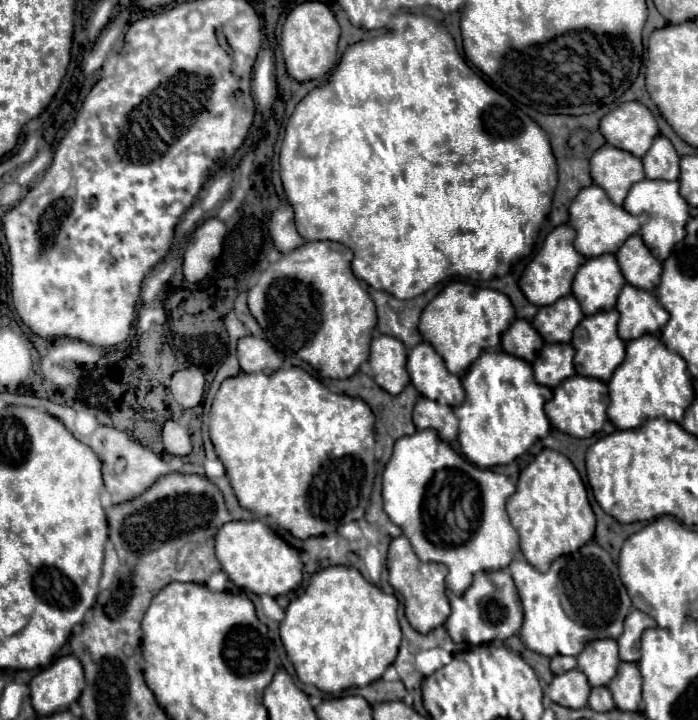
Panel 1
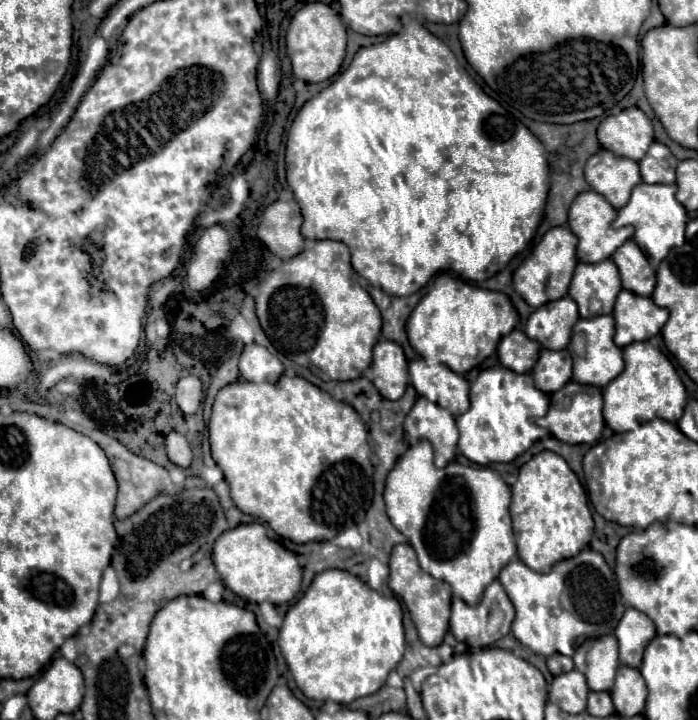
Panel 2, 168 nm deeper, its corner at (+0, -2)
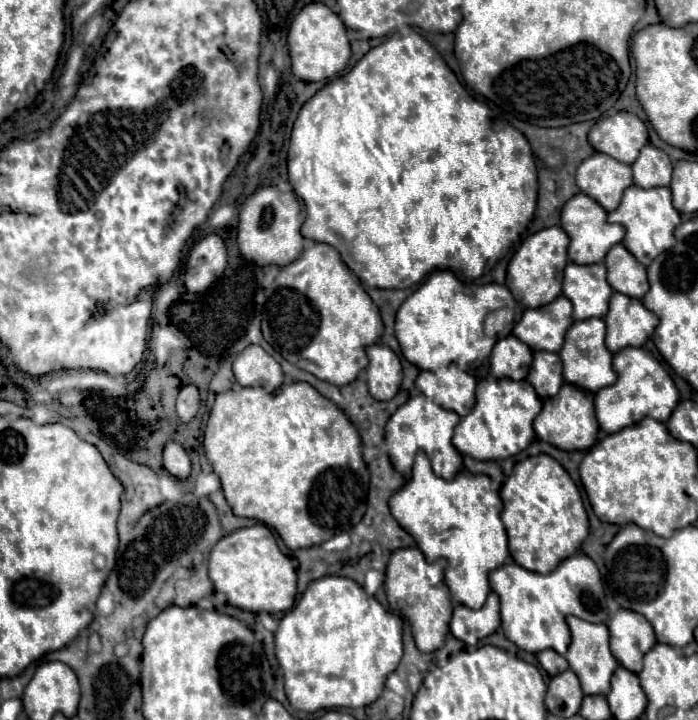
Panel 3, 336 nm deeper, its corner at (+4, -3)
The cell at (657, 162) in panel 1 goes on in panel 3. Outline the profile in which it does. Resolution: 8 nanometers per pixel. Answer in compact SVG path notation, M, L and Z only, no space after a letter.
M645 145L641 149L631 169L633 169L633 183L643 189L667 187L671 179L671 171L673 171L669 155L653 145Z

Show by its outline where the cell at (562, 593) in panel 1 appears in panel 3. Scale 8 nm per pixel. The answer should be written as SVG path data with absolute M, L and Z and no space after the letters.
M583 553L561 561L549 575L527 571L517 563L505 563L489 573L489 585L501 601L501 629L505 637L529 653L555 649L559 655L565 655L569 647L567 615L583 617L591 623L607 621L607 603L599 569L593 559Z

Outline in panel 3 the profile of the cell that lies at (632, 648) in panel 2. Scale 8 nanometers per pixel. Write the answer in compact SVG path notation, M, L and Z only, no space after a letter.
M619 609L609 621L609 631L613 655L623 667L639 673L645 653L655 645L655 633L649 621L635 611Z

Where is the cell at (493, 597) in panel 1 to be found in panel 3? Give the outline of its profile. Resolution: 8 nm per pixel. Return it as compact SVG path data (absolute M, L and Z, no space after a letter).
M489 593L485 605L481 609L469 609L465 605L457 605L451 619L451 633L467 645L477 645L479 639L491 635L501 625L499 615L499 599L495 593Z

